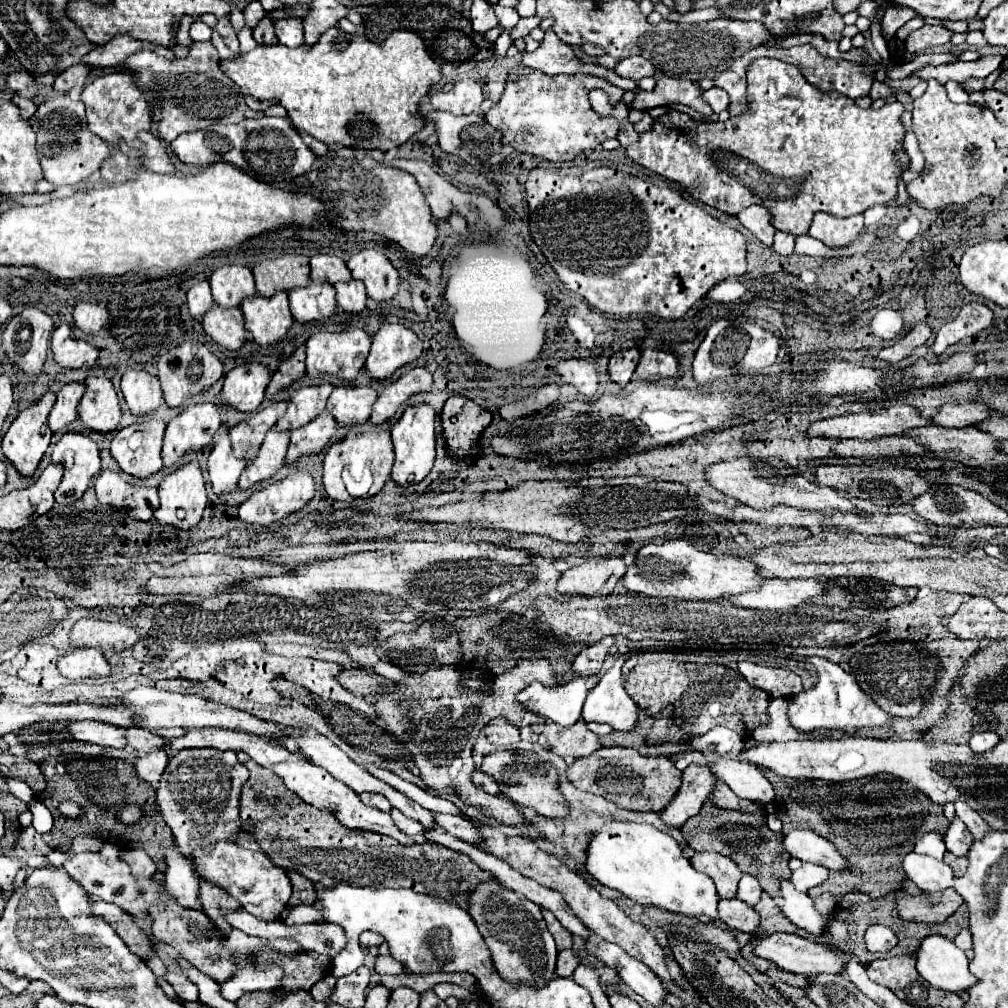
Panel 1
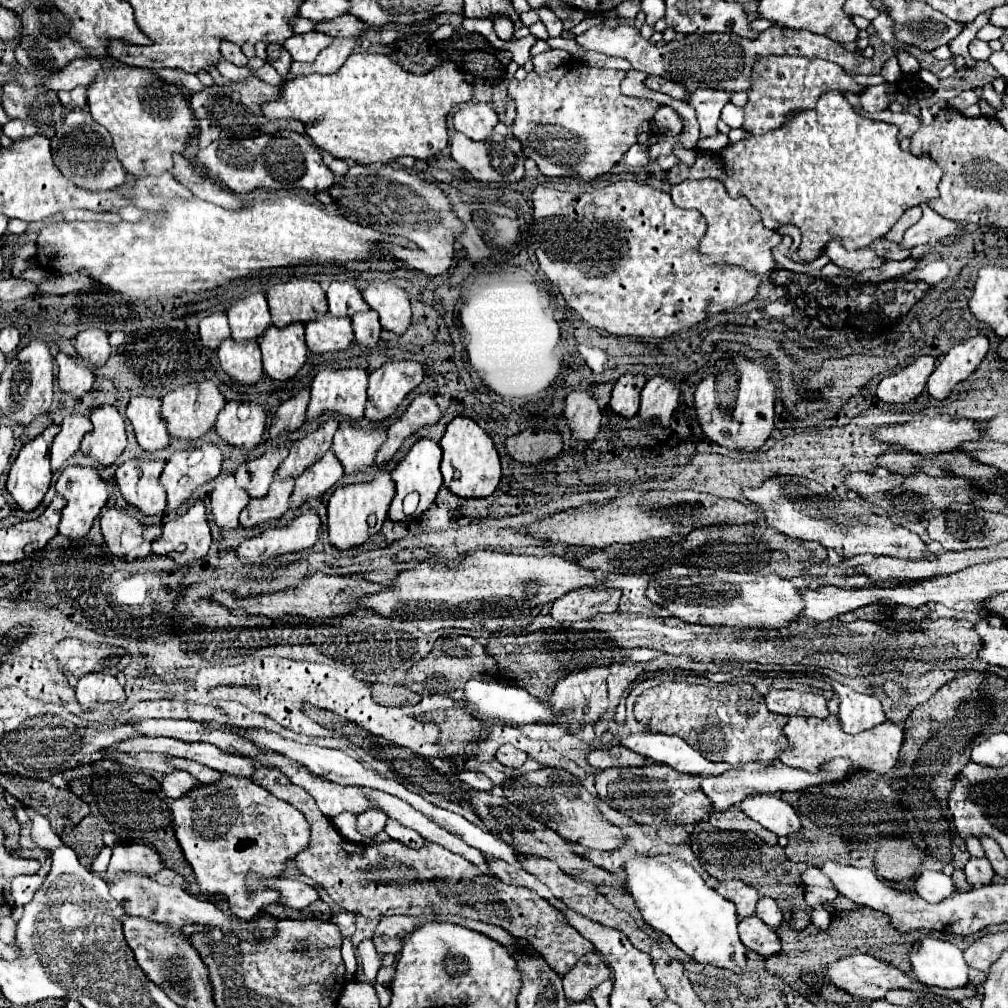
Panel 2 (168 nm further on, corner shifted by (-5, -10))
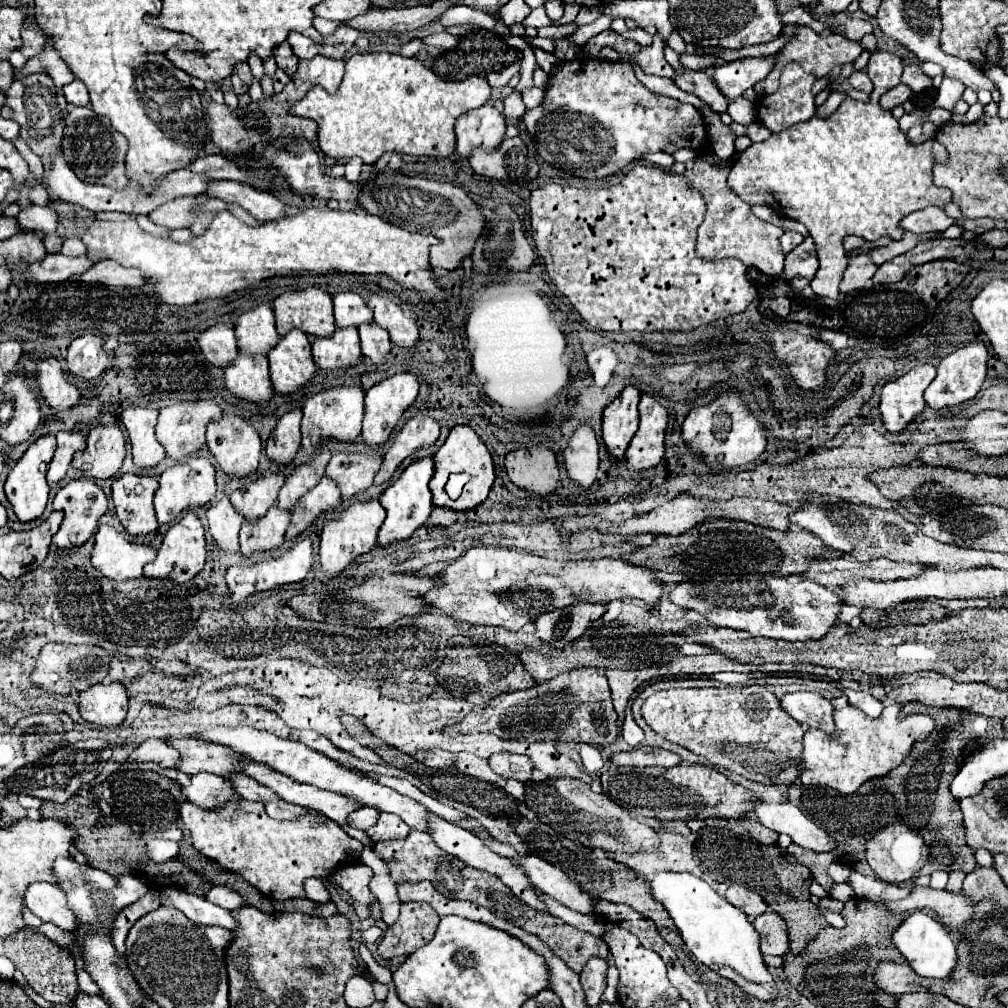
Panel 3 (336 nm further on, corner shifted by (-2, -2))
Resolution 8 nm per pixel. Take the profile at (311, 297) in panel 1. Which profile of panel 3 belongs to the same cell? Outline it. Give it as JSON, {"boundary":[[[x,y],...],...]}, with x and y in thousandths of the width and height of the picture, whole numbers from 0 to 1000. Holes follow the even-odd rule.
{"boundary":[[[334,325],[332,333],[311,337],[311,357],[318,367],[348,365],[358,355],[354,325]]]}

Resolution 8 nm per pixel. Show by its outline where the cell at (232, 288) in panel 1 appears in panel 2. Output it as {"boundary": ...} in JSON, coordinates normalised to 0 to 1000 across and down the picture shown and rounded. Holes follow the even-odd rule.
{"boundary":[[[256,290],[232,300],[224,308],[224,313],[232,337],[256,335],[270,321],[264,296]]]}

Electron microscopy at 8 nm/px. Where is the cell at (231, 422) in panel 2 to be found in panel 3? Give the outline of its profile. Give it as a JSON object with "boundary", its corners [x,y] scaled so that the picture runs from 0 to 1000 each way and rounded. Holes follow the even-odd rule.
{"boundary":[[[221,411],[217,419],[207,421],[205,444],[229,474],[243,474],[255,466],[259,437],[251,423],[237,413]]]}

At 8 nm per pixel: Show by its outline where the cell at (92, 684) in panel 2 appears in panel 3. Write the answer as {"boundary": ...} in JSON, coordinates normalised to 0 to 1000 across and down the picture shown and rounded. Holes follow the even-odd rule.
{"boundary":[[[118,677],[94,679],[78,688],[78,706],[82,714],[96,720],[120,720],[128,702],[126,685]]]}

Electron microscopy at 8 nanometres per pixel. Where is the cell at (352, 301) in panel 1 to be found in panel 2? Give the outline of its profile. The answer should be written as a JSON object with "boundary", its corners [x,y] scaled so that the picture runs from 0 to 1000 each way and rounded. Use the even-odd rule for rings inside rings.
{"boundary":[[[367,306],[363,310],[353,310],[349,313],[349,327],[353,333],[353,339],[363,343],[363,345],[373,345],[375,337],[377,337],[377,319],[375,319],[375,312]]]}

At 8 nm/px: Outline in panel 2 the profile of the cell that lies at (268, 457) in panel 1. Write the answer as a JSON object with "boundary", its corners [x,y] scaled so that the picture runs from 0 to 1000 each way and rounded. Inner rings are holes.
{"boundary":[[[272,474],[268,486],[260,494],[246,496],[244,504],[238,510],[238,520],[242,524],[250,524],[254,520],[266,520],[272,514],[278,514],[288,502],[288,490],[292,484],[292,474]]]}

